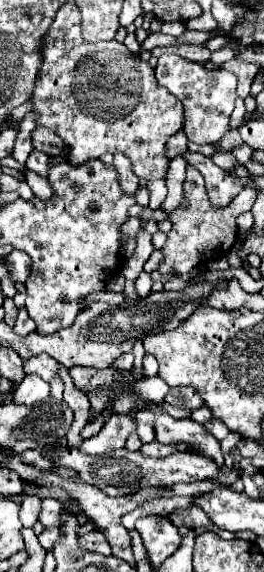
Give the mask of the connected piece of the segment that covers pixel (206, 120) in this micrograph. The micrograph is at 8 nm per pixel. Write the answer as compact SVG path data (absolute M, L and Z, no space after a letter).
M161 55L155 67L157 81L167 87L185 109L185 133L189 141L199 145L217 143L229 127L229 117L233 113L233 103L237 99L237 75L225 69L207 71L203 63L187 61L181 55Z

